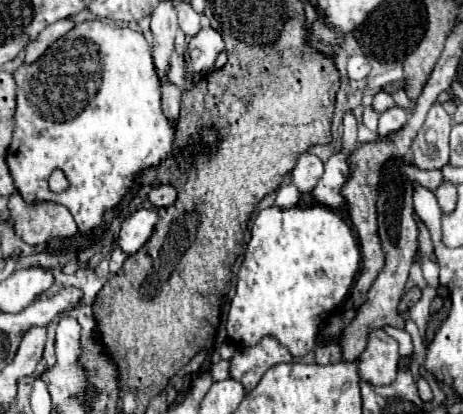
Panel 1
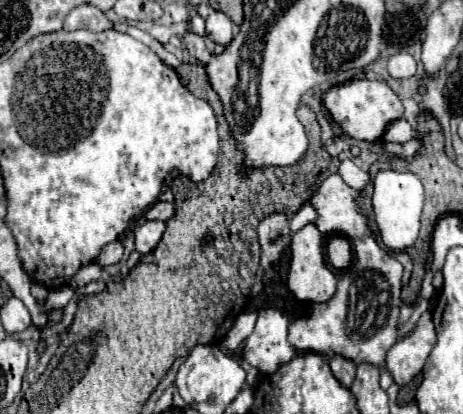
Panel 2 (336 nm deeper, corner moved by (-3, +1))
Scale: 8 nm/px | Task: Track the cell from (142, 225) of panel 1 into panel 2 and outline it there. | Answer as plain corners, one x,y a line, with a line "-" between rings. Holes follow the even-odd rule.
146,221
144,225
136,227
136,251
142,255
154,251
162,239
164,229
166,229
164,221

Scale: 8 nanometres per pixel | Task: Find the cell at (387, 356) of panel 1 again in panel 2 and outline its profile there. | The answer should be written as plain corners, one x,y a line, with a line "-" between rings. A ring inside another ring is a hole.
426,311
414,327
414,333
402,341
396,341
386,355
386,369
392,373
398,385
410,383
424,367
432,347
436,343
436,331
430,311

